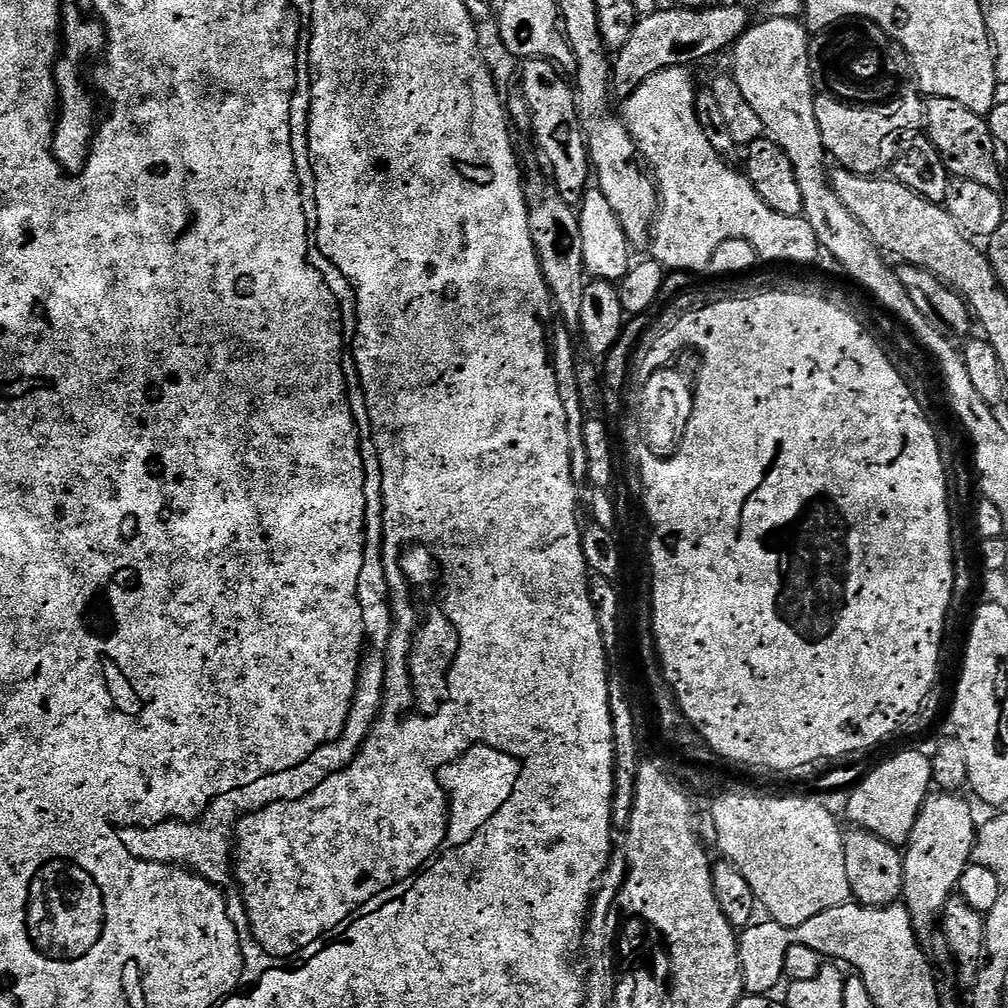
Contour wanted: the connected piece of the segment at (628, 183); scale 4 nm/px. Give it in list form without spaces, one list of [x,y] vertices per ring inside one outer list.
[[[619,115],[600,116],[592,125],[587,125],[586,143],[595,183],[600,192],[606,194],[606,202],[610,202],[614,214],[618,214],[618,222],[622,222],[622,230],[629,245],[647,245],[652,235],[652,223],[656,220],[658,193],[656,181],[636,149],[636,143],[629,134],[628,127]]]

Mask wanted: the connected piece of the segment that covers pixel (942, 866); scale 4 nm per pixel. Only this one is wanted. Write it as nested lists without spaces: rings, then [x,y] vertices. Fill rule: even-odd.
[[[937,791],[929,795],[918,814],[918,822],[914,822],[914,830],[910,834],[906,847],[903,849],[904,858],[904,891],[902,902],[908,907],[912,925],[916,936],[925,949],[932,950],[937,943],[941,943],[942,936],[938,929],[942,924],[944,908],[953,899],[958,885],[965,879],[972,860],[972,848],[976,845],[976,829],[978,820],[972,817],[972,808],[963,800],[963,795],[951,792]]]

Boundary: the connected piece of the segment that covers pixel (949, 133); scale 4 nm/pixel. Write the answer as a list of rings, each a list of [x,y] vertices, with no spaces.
[[[933,96],[923,105],[922,117],[928,123],[926,135],[938,150],[949,177],[970,178],[974,182],[985,182],[996,172],[998,145],[992,136],[992,128],[985,117],[974,114],[950,98]]]

